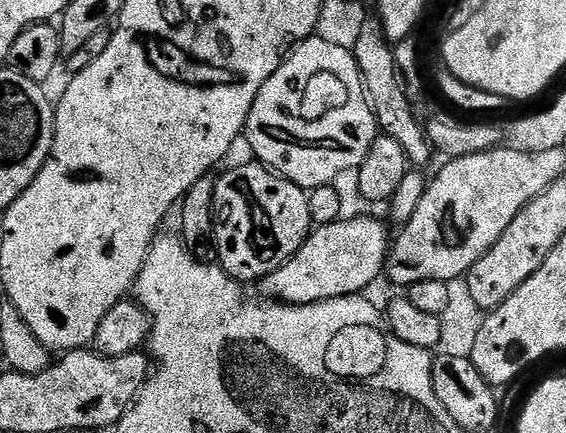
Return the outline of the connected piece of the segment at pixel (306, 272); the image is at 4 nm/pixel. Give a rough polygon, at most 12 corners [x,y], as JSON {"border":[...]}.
{"border":[[387,222],[317,226],[261,296],[283,305],[353,297],[381,278]]}

